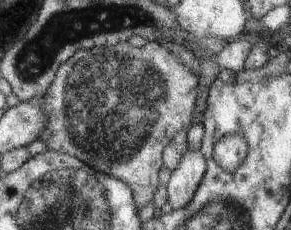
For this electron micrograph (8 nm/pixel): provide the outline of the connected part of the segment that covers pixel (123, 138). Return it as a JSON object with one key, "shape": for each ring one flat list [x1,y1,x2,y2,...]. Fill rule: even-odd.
{"shape":[[123,41,110,48,81,49,58,68,45,93,42,108,48,114,48,124,40,139,46,142,48,150,64,152,99,172,124,180,132,188,136,206,141,209,153,200,160,184,164,148,178,130,192,126,200,89,197,75,190,72,180,56,166,50,158,42,148,41,142,48]]}

